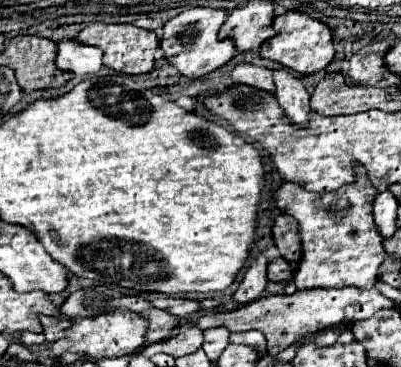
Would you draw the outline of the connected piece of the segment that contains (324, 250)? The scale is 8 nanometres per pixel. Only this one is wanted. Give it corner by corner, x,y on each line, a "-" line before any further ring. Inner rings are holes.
357,165
357,183
343,185
331,193
311,193
297,183
285,183
279,191
275,191
277,207
299,221
303,257
293,277
299,291
321,287
375,287
381,261
385,259
383,237
373,221
375,195
377,189
369,185
367,173
361,165

